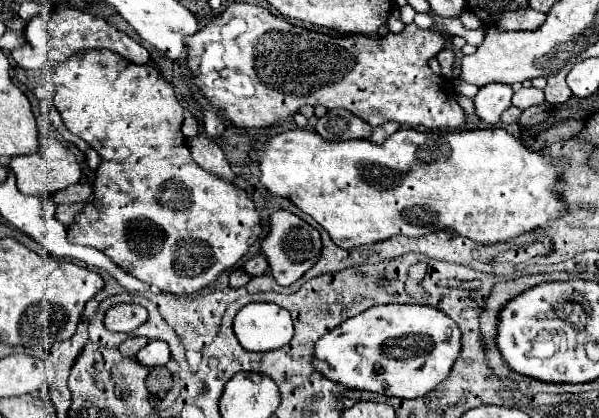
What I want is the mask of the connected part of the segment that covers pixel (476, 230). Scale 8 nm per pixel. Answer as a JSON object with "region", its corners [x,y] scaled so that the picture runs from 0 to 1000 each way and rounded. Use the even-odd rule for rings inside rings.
{"region":[[[673,306],[666,316],[659,316],[656,325],[649,325],[643,335],[643,344],[623,344],[616,335],[576,335],[576,340],[546,340],[539,335],[529,316],[516,316],[516,311],[482,311],[472,321],[456,325],[452,335],[446,335],[442,344],[426,344],[429,359],[436,359],[432,373],[432,397],[436,397],[436,440],[459,469],[472,469],[482,474],[503,507],[516,512],[519,522],[526,522],[553,565],[553,574],[566,589],[566,593],[596,593],[596,589],[616,589],[623,579],[636,579],[636,574],[649,574],[656,565],[710,565],[730,550],[756,550],[766,565],[776,565],[796,584],[806,589],[820,589],[840,574],[853,574],[863,569],[870,560],[880,560],[886,550],[907,545],[917,536],[917,526],[930,526],[940,522],[947,512],[947,493],[943,478],[933,469],[930,459],[930,440],[937,431],[937,411],[950,397],[950,378],[930,378],[927,388],[910,383],[907,364],[890,359],[883,349],[873,344],[873,335],[866,335],[856,321],[846,321],[840,306],[810,306],[810,311],[790,311],[790,316],[696,316],[686,306]]]}

